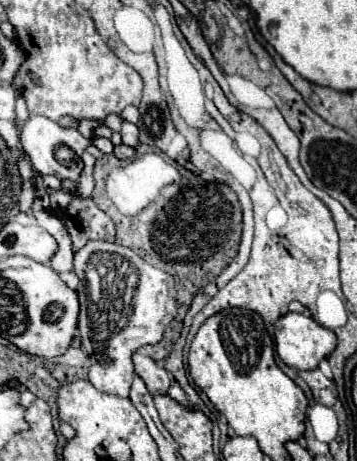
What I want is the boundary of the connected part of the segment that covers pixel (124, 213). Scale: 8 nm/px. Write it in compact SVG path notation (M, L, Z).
M148 152L140 157L134 157L130 159L118 159L114 155L106 155L103 156L102 159L96 160L95 163L95 191L93 191L93 201L97 203L97 207L103 210L109 217L113 220L116 226L116 239L117 243L117 219L119 219L119 215L121 217L135 217L135 213L139 213L141 209L145 209L157 195L159 195L159 191L161 191L161 187L165 187L165 185L173 184L175 181L179 181L181 177L179 177L179 171L173 167L173 165L169 165L169 163L165 163L164 156L162 153L156 152Z

